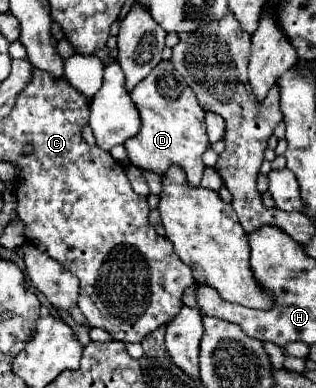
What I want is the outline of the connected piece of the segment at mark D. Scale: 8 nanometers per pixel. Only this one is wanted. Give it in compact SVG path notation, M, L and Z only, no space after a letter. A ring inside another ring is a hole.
M160 61L152 73L134 87L130 97L138 107L142 129L136 137L124 143L128 161L142 171L152 171L158 175L166 175L172 165L178 165L186 173L186 183L198 187L204 173L202 153L210 145L206 137L204 109L198 105L196 95L186 81L176 73L174 65L170 61Z

